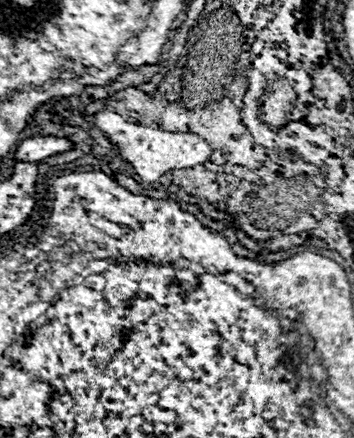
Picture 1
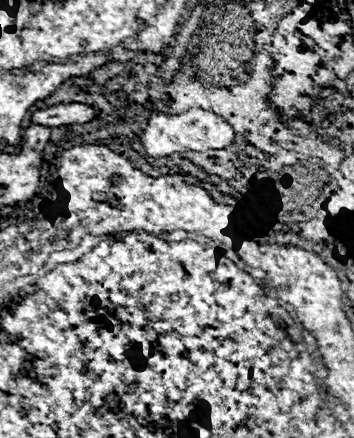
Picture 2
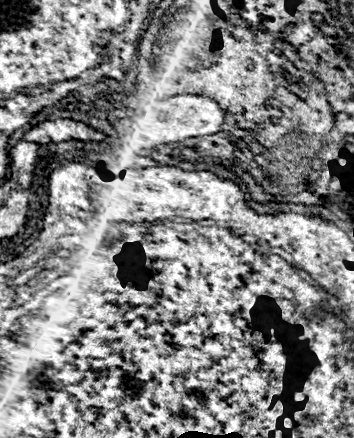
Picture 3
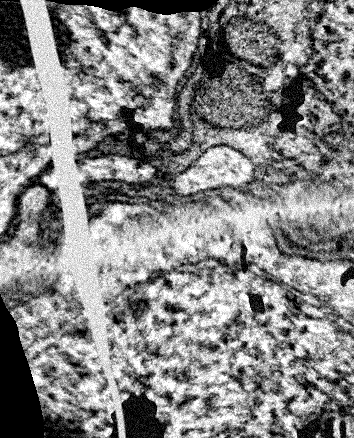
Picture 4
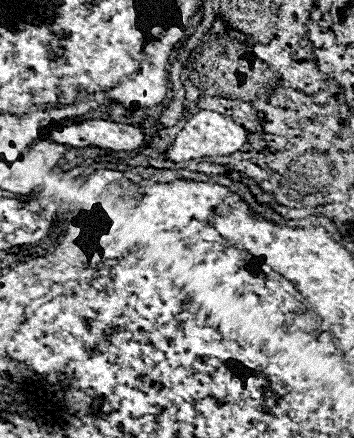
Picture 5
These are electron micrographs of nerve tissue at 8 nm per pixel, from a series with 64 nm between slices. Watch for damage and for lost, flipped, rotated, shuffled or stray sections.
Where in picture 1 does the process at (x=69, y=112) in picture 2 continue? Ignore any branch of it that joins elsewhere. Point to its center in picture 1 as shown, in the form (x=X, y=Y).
(x=36, y=149)

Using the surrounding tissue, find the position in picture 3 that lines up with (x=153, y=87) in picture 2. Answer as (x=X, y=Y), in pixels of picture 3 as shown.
(x=117, y=103)

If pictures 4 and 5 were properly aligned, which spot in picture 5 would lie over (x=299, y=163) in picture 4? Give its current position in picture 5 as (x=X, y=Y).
(x=288, y=138)

